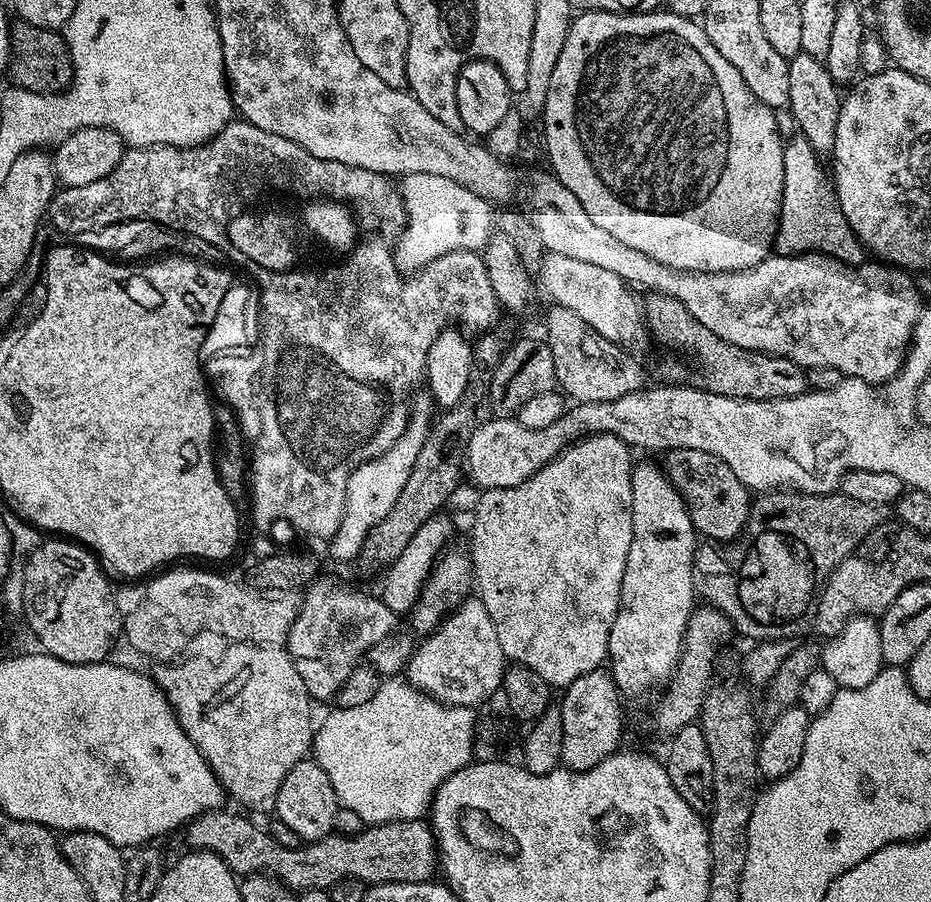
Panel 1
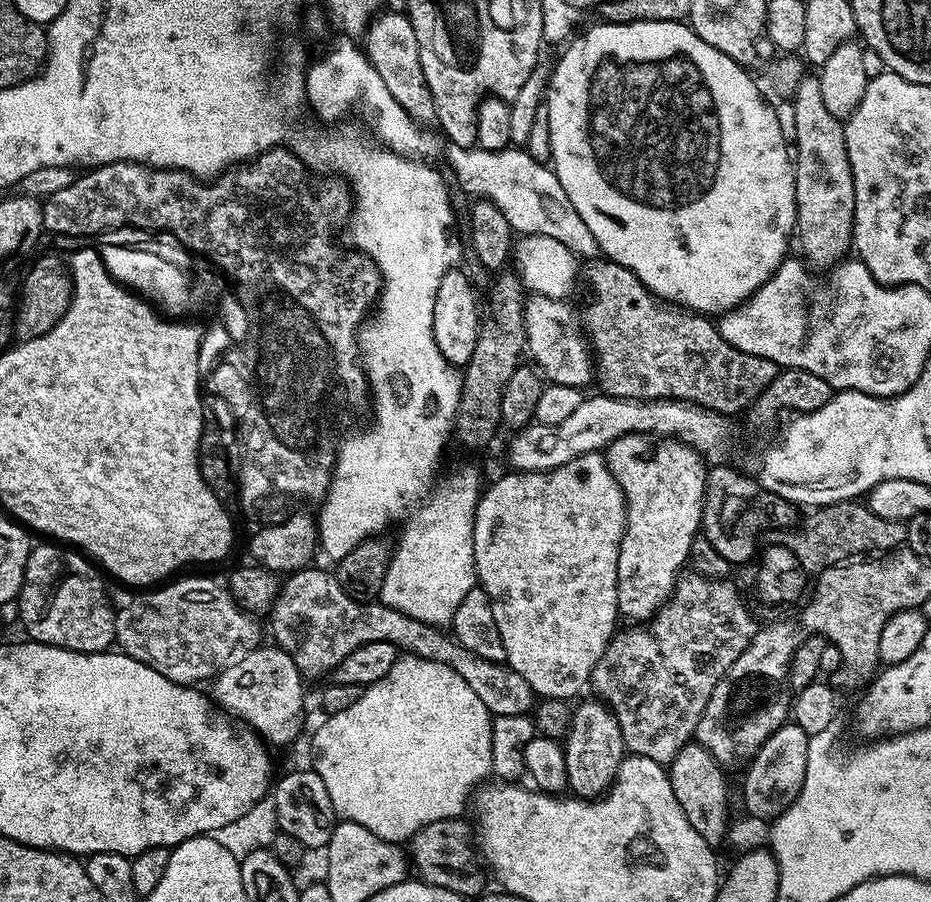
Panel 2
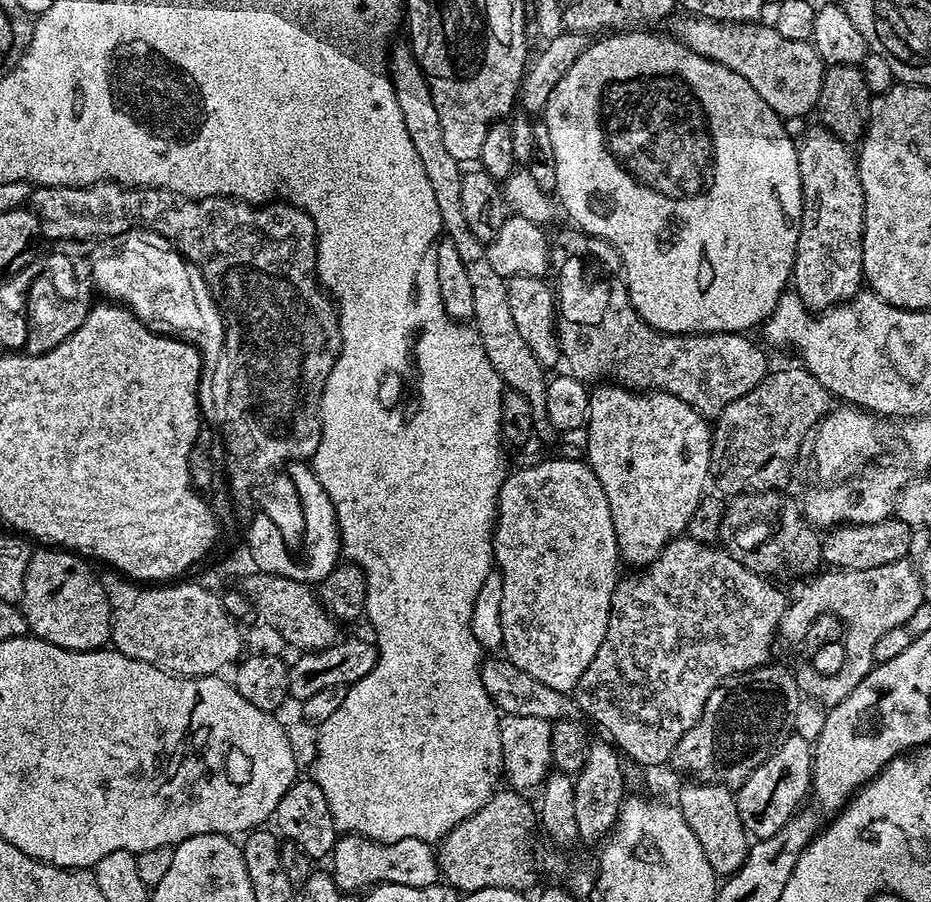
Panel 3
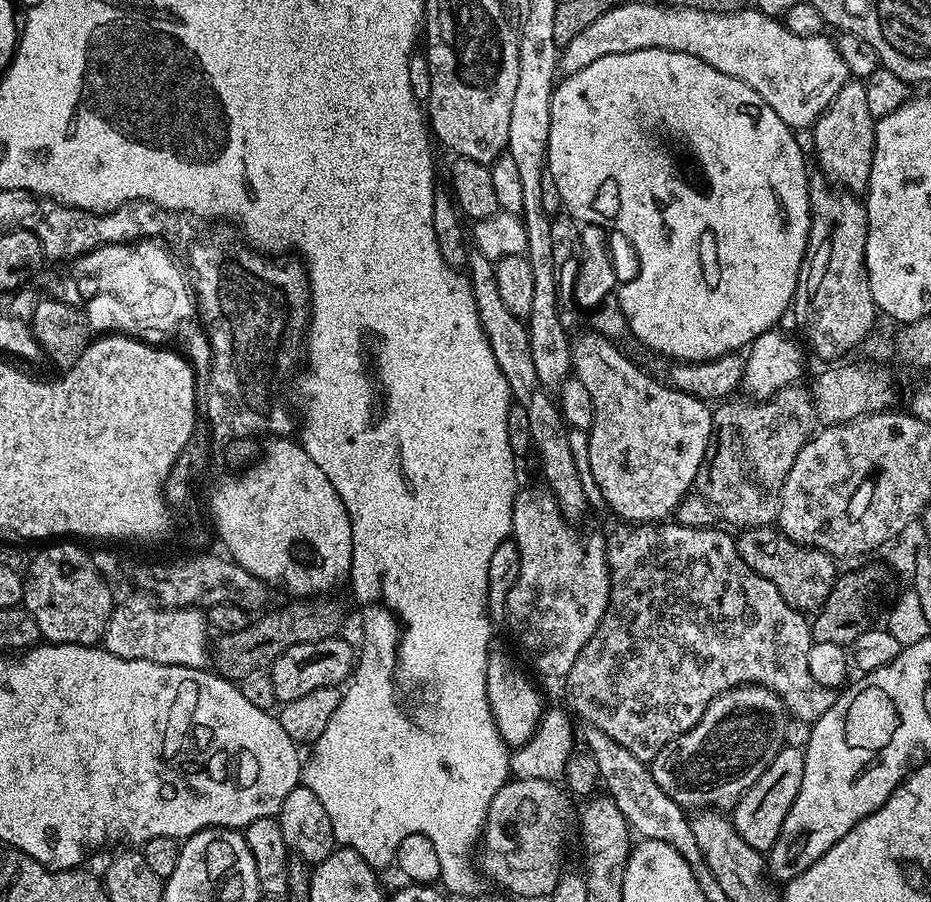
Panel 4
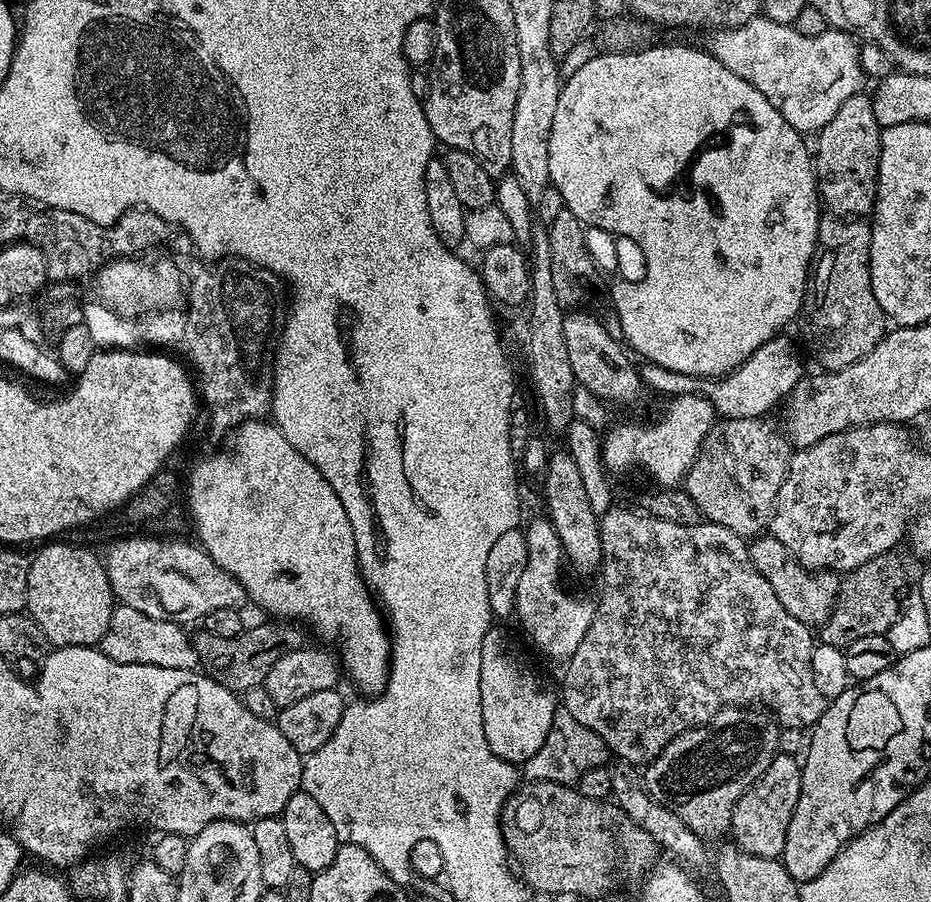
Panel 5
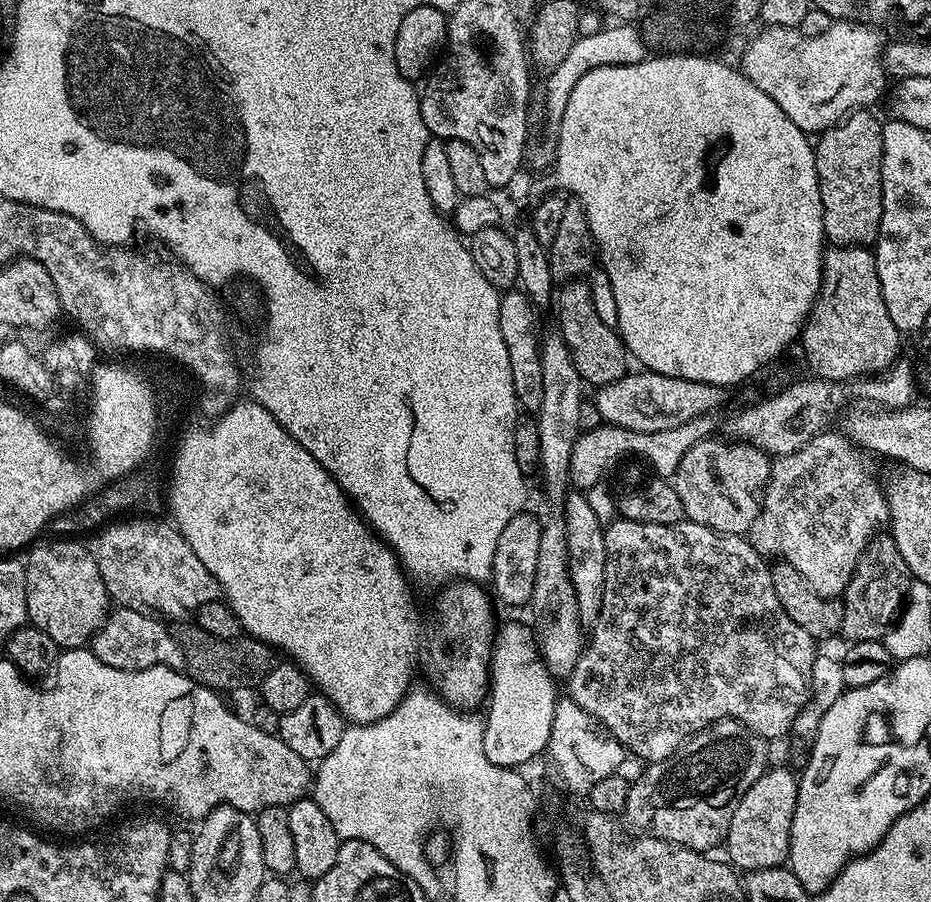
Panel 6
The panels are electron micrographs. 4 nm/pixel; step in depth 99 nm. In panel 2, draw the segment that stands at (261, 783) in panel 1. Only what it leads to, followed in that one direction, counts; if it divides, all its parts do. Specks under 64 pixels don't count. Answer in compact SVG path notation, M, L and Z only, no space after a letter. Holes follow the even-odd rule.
M261 646L215 677L210 696L229 717L243 722L269 745L288 744L304 724L303 683L290 654L275 646Z

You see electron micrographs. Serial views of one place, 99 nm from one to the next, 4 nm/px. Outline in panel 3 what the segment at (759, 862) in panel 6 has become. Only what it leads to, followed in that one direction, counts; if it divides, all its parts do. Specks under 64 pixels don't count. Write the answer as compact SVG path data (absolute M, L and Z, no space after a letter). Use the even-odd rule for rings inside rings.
M795 734L788 736L742 787L735 789L734 795L738 814L742 818L742 826L748 831L749 837L765 840L776 836L786 822L797 815L800 803L809 799L812 787L812 754L813 741Z

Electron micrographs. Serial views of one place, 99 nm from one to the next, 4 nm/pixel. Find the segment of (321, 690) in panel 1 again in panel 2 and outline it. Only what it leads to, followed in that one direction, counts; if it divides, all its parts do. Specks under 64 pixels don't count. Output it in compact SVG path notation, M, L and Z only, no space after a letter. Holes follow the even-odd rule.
M309 566L291 573L281 583L280 593L272 603L270 619L275 647L294 658L294 666L298 666L301 677L327 677L336 669L338 662L342 662L346 654L354 654L358 646L366 646L370 642L390 642L401 653L442 662L462 674L462 678L466 678L466 686L482 698L482 706L486 706L493 717L529 715L533 711L532 687L522 674L518 674L518 670L508 667L507 663L479 657L437 625L418 622L418 618L410 618L379 602L355 600L331 571L323 572L320 568Z

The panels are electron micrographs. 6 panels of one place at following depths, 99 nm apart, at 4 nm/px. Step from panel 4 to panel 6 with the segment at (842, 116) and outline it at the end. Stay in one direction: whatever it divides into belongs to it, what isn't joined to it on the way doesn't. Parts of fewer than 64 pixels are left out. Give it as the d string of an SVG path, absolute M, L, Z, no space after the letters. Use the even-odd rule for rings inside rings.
M868 110L849 112L840 123L833 124L825 132L819 133L814 144L824 211L824 234L827 243L832 246L868 246L880 235L882 194L884 193L882 186L884 129L881 121L876 121L872 114Z

